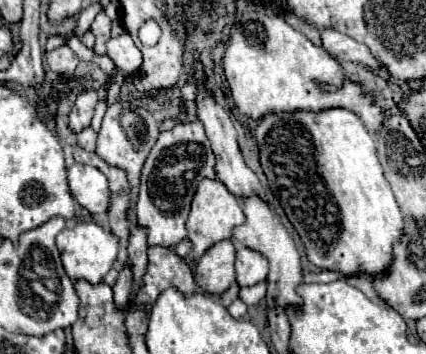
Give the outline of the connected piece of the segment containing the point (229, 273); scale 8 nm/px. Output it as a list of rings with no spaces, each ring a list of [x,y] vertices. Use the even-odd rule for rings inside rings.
[[[229,239],[215,243],[195,267],[195,281],[203,293],[221,297],[235,283],[235,247]]]

